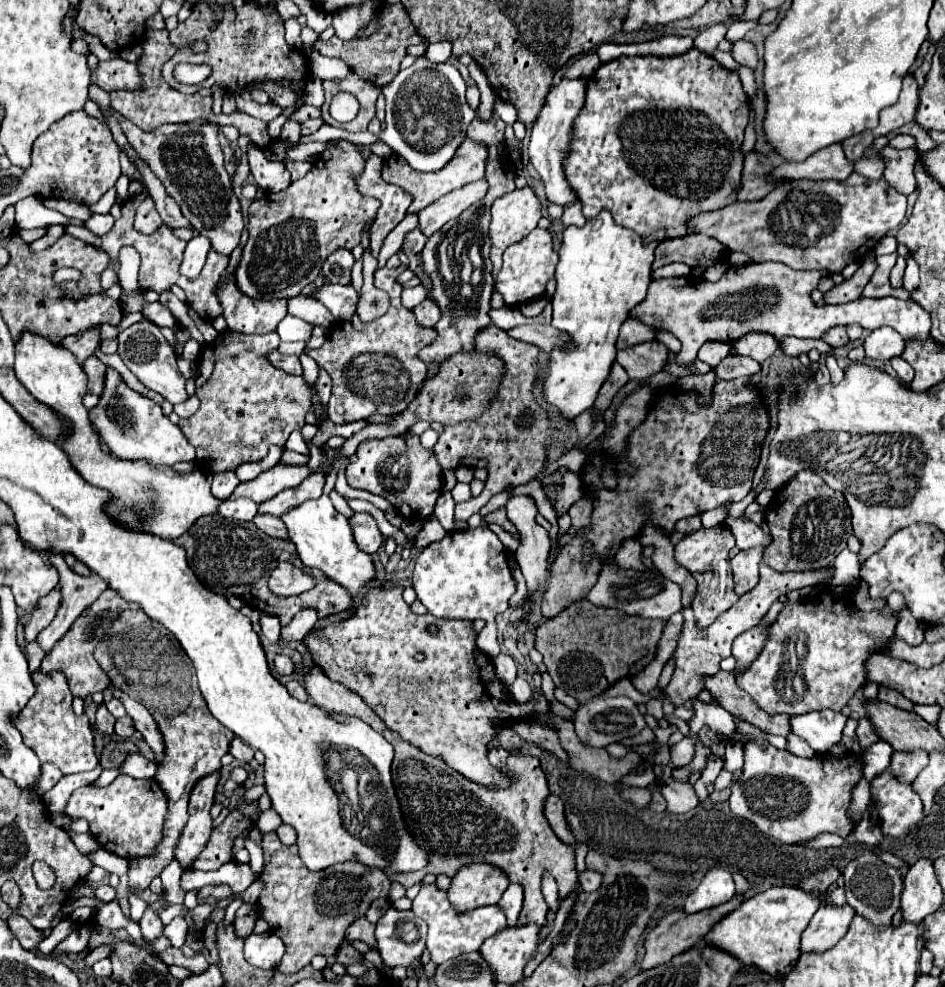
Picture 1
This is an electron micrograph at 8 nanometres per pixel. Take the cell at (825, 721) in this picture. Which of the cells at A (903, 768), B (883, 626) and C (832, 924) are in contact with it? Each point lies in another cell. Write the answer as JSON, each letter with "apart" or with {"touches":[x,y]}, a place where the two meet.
{"A":"apart","B":{"touches":[816,710]},"C":"apart"}

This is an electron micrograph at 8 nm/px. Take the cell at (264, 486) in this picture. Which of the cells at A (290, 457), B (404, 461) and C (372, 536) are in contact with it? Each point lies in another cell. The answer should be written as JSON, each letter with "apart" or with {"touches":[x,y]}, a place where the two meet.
{"A":{"touches":[292,464]},"B":"apart","C":"apart"}

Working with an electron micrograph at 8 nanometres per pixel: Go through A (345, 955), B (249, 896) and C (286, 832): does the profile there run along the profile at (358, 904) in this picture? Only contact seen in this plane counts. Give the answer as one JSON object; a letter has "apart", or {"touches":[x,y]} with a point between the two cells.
{"A":{"touches":[338,945]},"B":{"touches":[262,889]},"C":{"touches":[281,840]}}

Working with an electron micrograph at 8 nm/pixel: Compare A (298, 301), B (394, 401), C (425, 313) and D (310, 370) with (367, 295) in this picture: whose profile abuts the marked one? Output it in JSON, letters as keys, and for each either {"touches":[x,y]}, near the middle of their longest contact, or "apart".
{"A":"apart","B":{"touches":[388,301]},"C":"apart","D":"apart"}

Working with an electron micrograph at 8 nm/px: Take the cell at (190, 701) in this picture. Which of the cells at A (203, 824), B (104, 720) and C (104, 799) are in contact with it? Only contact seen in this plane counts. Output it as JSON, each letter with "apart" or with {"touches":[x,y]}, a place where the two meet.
{"A":{"touches":[187,808]},"B":"apart","C":{"touches":[163,826]}}

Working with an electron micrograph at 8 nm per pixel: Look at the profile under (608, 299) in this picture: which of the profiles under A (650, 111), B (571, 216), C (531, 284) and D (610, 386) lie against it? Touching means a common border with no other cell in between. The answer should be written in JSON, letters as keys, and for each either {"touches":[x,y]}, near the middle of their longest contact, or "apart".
{"A":{"touches":[615,221]},"B":{"touches":[577,226]},"C":{"touches":[557,264]},"D":{"touches":[603,383]}}

